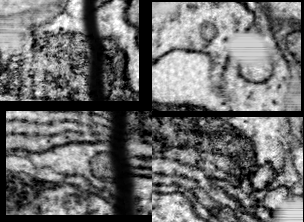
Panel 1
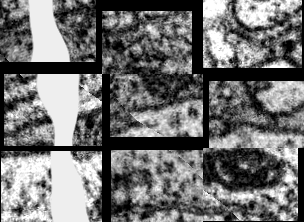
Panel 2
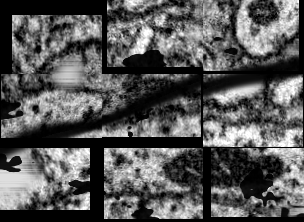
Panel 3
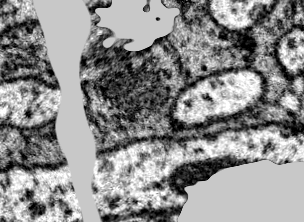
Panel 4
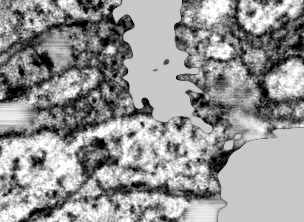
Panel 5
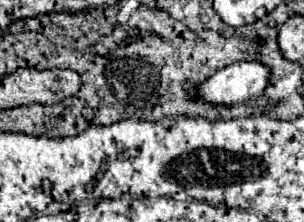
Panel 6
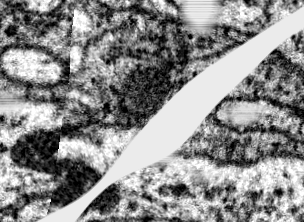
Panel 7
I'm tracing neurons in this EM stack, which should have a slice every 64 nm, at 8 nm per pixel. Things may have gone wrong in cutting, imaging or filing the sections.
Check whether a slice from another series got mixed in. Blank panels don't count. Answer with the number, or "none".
1

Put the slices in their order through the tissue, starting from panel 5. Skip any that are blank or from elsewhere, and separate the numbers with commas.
5, 2, 7, 6, 3, 4

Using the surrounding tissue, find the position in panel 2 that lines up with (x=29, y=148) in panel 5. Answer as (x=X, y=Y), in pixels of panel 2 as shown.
(x=26, y=168)

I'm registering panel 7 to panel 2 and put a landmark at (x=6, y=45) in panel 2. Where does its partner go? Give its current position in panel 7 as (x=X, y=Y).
(x=272, y=78)

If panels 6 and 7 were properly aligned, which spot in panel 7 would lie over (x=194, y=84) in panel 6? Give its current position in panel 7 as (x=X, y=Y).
(x=81, y=100)

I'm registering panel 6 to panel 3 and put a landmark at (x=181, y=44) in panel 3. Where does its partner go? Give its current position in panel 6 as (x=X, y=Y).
(x=150, y=22)

